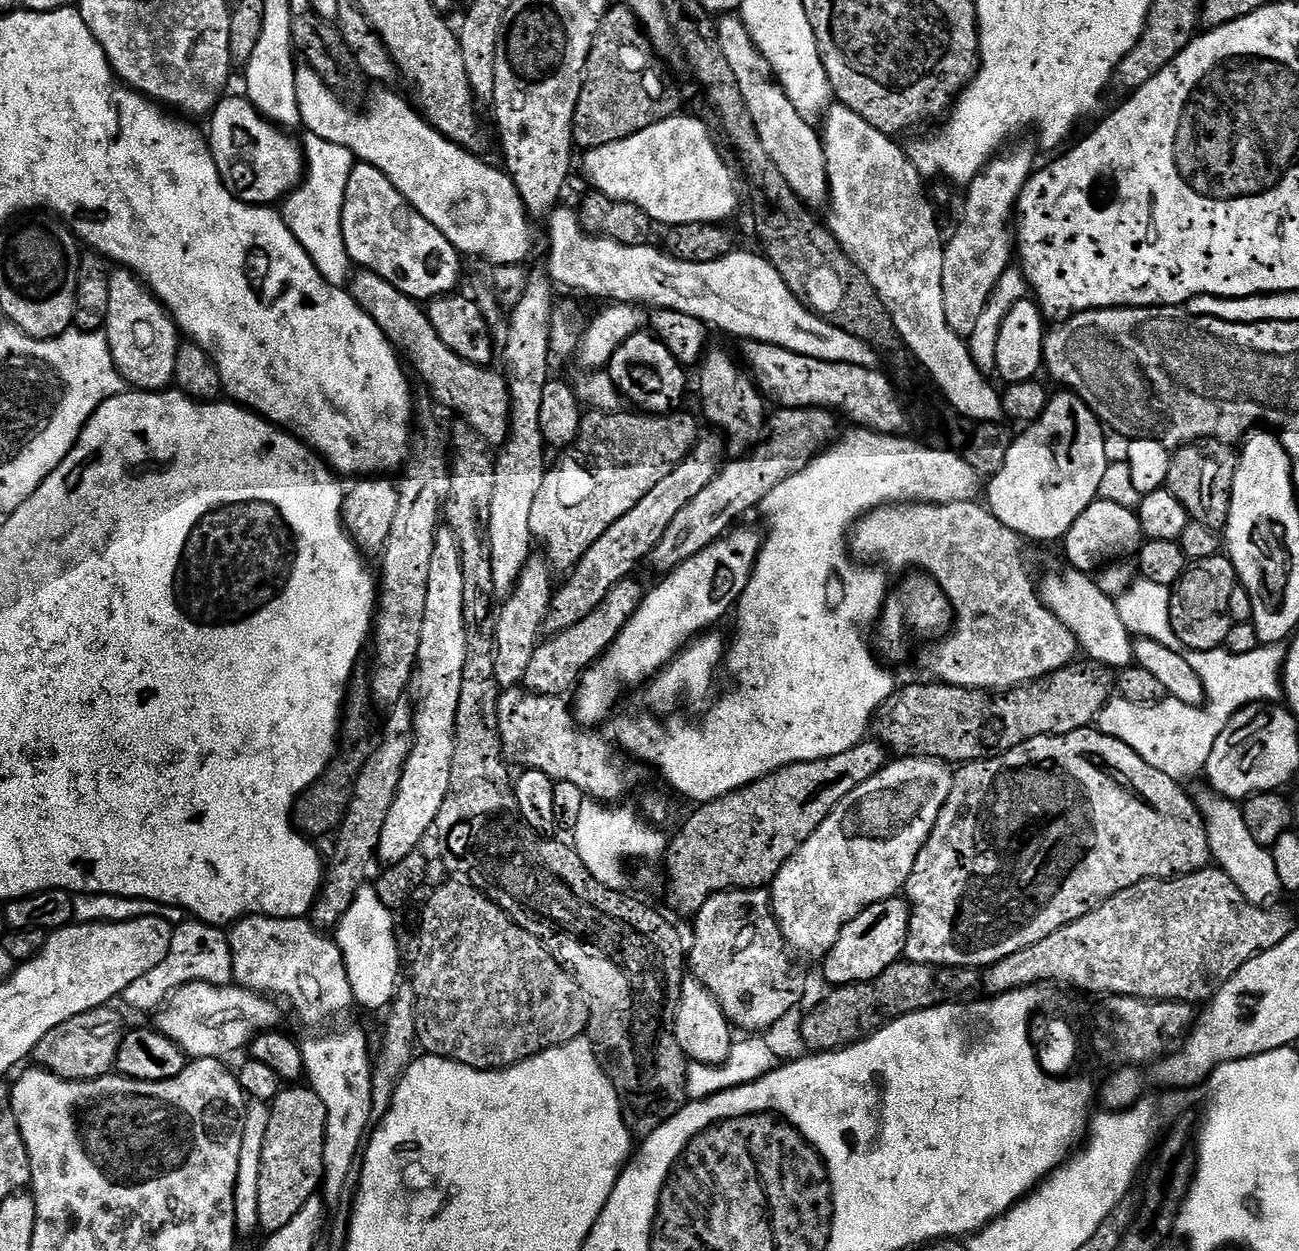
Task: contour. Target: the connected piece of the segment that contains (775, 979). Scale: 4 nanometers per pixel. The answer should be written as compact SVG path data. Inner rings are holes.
M736 888L728 889L726 891L715 892L710 899L707 900L702 908L696 912L693 917L694 930L692 932L692 944L690 940L690 951L686 956L686 964L690 969L691 975L706 986L706 990L710 990L710 994L716 999L716 1002L721 1010L723 1010L728 1023L732 1025L733 1029L742 1031L744 1034L764 1034L767 1028L772 1028L796 1003L800 1000L800 992L796 988L792 988L796 984L796 980L792 976L784 976L784 964L780 959L786 953L786 945L781 939L781 928L777 924L776 916L772 910L771 893L767 889L757 888Z

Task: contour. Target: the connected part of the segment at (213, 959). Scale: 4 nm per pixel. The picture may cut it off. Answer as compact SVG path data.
M195 918L185 919L185 924L177 923L172 930L170 954L162 962L162 966L154 966L150 974L142 974L134 986L124 991L123 999L140 1000L140 1008L149 1014L155 1013L167 1001L173 992L187 984L215 984L228 986L233 983L232 951L228 941L228 932L215 924L206 924Z

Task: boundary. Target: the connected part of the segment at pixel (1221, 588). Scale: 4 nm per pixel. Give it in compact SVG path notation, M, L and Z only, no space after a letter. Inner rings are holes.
M1227 555L1202 558L1185 568L1182 578L1171 589L1170 622L1174 635L1189 653L1214 651L1223 645L1233 626L1230 594L1234 594L1237 586L1238 577Z

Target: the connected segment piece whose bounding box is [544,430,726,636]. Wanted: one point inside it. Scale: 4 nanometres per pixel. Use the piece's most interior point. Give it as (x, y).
(632, 539)

